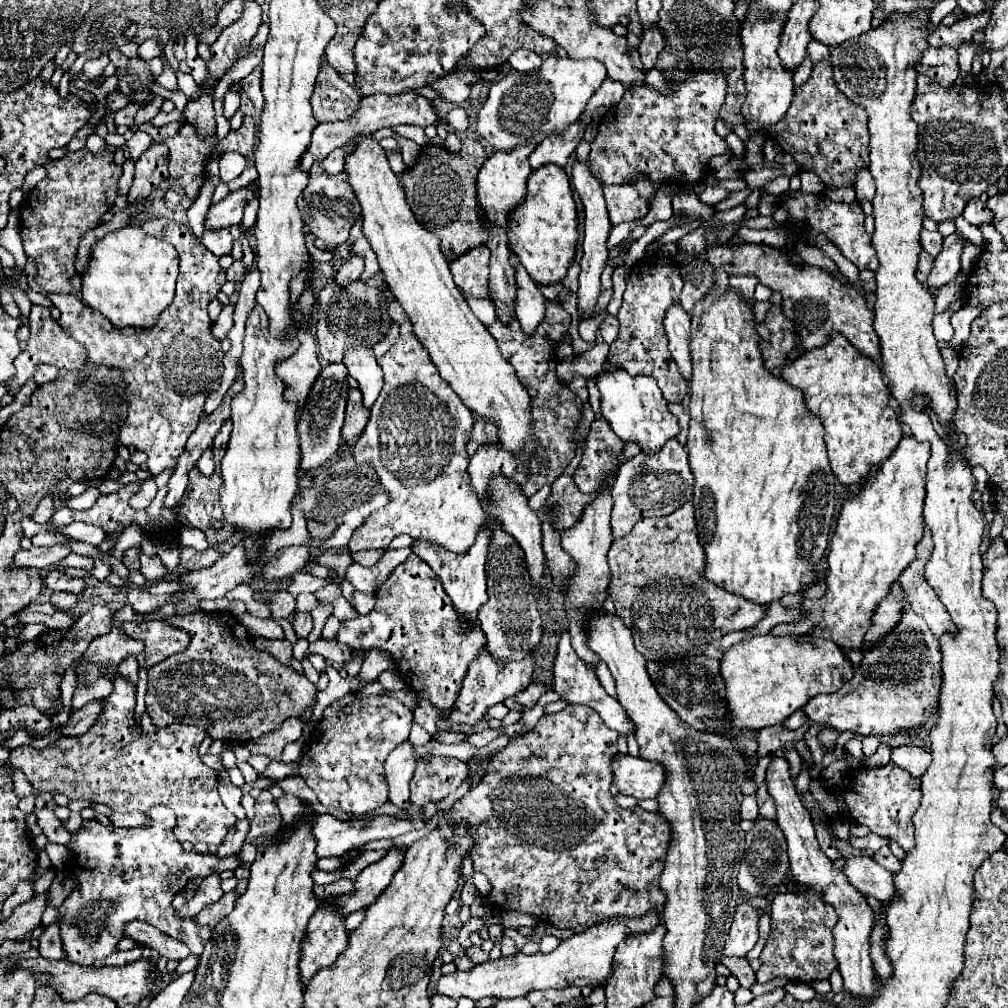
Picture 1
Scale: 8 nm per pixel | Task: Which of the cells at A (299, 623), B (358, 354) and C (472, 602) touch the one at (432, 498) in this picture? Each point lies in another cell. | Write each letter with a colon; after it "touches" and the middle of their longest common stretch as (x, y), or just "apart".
A: apart
B: touches (382, 382)
C: touches (450, 550)

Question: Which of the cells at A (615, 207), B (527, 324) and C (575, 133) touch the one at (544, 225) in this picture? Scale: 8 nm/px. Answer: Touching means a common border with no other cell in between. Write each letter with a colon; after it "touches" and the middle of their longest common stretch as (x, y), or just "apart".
A: apart
B: touches (524, 268)
C: touches (549, 163)

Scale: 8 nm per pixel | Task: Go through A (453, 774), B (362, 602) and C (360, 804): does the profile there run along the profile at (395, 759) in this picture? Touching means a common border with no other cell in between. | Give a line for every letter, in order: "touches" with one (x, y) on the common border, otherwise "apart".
A: touches (409, 781)
B: apart
C: touches (384, 769)

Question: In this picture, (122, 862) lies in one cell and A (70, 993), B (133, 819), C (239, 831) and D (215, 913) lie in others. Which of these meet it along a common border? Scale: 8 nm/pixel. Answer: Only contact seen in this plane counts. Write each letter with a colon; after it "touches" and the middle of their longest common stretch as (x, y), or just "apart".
A: touches (78, 963)
B: touches (132, 826)
C: touches (226, 856)
D: touches (202, 926)

